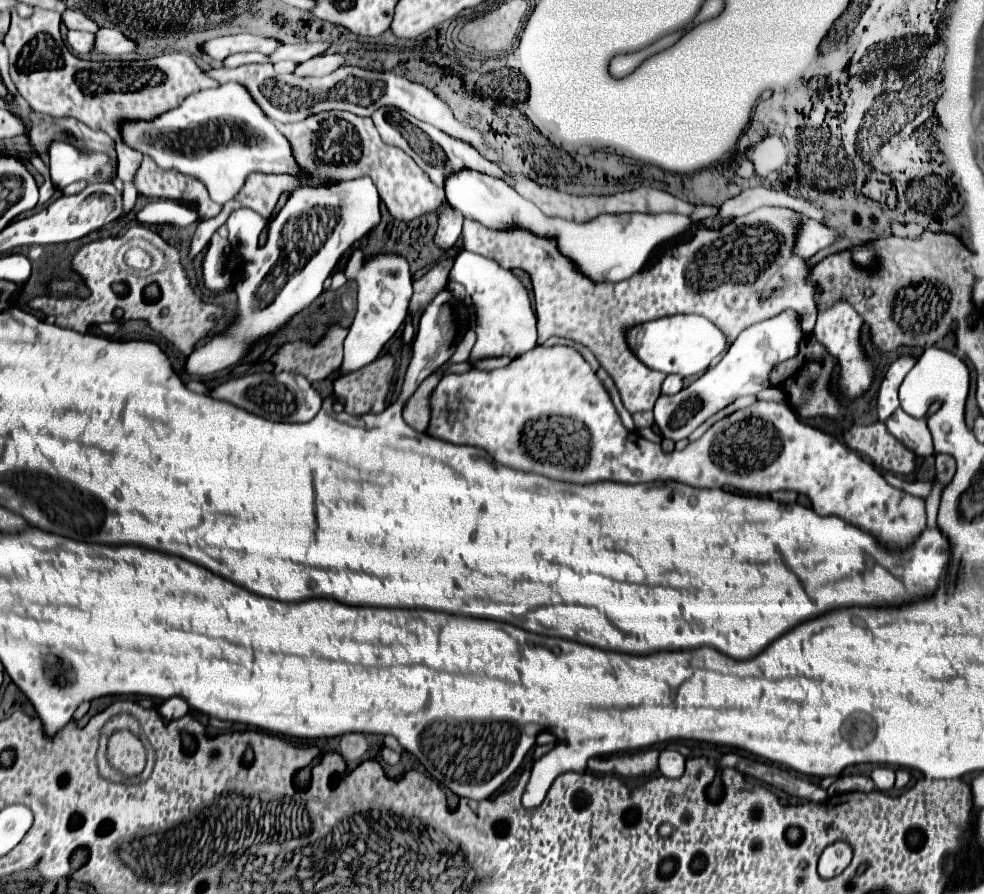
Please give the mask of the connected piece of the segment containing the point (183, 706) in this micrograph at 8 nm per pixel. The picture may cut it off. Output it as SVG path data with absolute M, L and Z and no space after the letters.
M169 698L169 700L163 700L163 702L155 702L153 708L167 720L175 720L175 718L181 718L189 712L189 706L183 698Z

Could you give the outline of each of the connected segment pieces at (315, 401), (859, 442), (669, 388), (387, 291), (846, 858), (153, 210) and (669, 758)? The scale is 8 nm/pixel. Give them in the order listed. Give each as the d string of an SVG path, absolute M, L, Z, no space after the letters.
M255 372L245 374L239 378L231 378L219 386L209 388L207 396L225 400L229 404L235 404L247 412L253 412L261 418L273 420L273 422L309 422L317 416L321 410L321 396L313 390L313 386L299 374L271 374L271 372Z
M883 422L869 426L851 426L843 438L851 450L871 458L879 470L891 470L893 474L901 476L915 472L915 454L897 438L893 438Z
M671 374L671 376L667 376L665 378L665 382L663 382L663 394L677 394L679 390L683 388L683 382L681 382L681 376L675 376L675 374Z
M355 250L347 262L345 276L355 280L359 286L357 294L357 314L349 334L345 338L345 360L343 360L343 374L355 372L369 362L373 362L389 338L399 330L403 320L407 318L409 302L413 298L413 278L409 272L409 264L403 256L397 254L379 254L371 260L363 260L363 252Z
M845 842L831 844L819 858L819 876L833 878L833 876L841 874L849 866L851 858L853 858L851 844L845 844Z
M153 198L139 212L137 220L141 224L173 224L173 226L189 226L199 220L199 212L179 204L175 200Z
M663 750L659 756L659 772L667 778L679 778L685 772L685 756L677 750Z

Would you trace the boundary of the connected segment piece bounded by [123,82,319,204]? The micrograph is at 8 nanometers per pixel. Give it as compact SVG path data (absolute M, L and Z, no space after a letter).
M237 82L191 94L179 108L161 114L153 122L123 124L123 140L127 146L151 156L161 168L177 168L183 174L199 178L217 204L235 198L253 172L289 174L299 182L319 186L319 182L297 164L289 140L267 120L267 114L253 100L249 90Z

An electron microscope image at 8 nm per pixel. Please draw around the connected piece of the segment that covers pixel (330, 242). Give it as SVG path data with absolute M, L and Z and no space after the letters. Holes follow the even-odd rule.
M369 176L355 178L349 182L339 182L339 184L335 184L335 188L315 190L315 188L301 186L295 192L291 192L285 206L271 220L265 220L261 214L247 210L247 208L233 210L231 216L227 218L229 240L239 242L239 250L241 250L243 258L247 260L243 280L239 280L239 284L235 284L235 294L239 296L239 306L237 306L239 316L221 334L211 336L211 340L207 340L203 346L195 348L195 352L187 358L187 372L203 376L203 374L219 372L219 370L239 362L247 354L249 346L255 340L279 330L285 322L289 322L291 316L295 316L297 312L307 308L323 292L323 282L333 276L341 258L353 246L353 242L357 242L371 228L375 228L379 218L381 218L379 194L377 194L377 188ZM263 230L267 230L267 242L259 244Z

